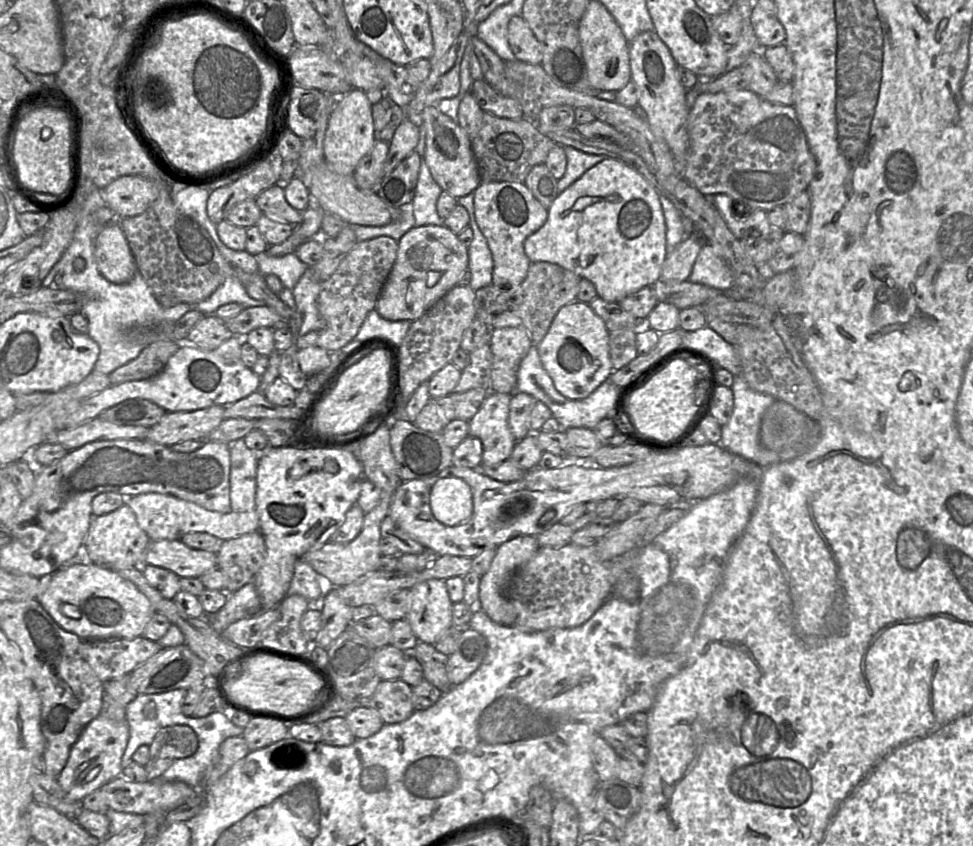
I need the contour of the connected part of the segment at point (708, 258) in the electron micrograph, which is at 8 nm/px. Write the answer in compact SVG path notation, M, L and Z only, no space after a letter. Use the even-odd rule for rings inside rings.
M705 244L701 248L688 281L720 291L726 291L734 284L730 269L725 262L715 254L712 246L709 244Z

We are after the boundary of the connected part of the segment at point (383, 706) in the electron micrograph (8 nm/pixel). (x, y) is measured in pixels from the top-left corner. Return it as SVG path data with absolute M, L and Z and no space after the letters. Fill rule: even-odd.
M401 679L382 680L367 704L380 714L384 724L402 722L414 712L412 688Z

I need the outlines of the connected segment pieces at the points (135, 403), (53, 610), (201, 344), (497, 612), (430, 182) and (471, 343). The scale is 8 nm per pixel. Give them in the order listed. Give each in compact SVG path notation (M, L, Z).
M128 399L100 413L99 418L128 426L152 427L166 414L157 404L145 399Z
M74 560L54 572L38 600L61 628L82 640L134 639L142 636L154 613L148 598L117 571L86 560Z
M209 314L190 330L186 343L204 351L212 351L231 336L223 321L215 314Z
M517 536L496 549L496 555L489 570L481 577L479 588L479 604L481 609L493 622L502 626L513 626L517 619L517 611L505 595L505 589L515 572L540 550L536 536Z
M423 125L419 128L419 141L415 150L420 156L421 165L415 195L411 202L415 226L443 225L444 219L441 219L437 213L437 200L443 190L428 168L425 159L426 133Z
M549 262L531 263L524 281L513 288L500 288L493 284L475 291L475 319L464 331L460 349L467 353L484 344L490 345L490 329L504 327L524 328L532 341L538 345L558 313L565 305L576 300L581 278L575 273Z

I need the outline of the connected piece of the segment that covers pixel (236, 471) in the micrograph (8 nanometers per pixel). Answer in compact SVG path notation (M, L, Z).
M240 438L230 445L230 504L231 511L255 509L256 476L259 454L249 449Z

